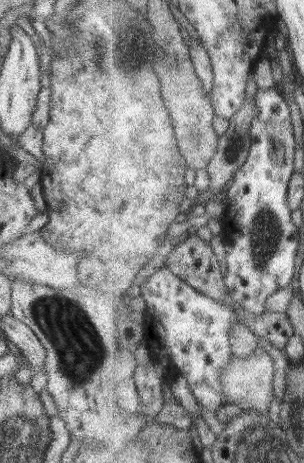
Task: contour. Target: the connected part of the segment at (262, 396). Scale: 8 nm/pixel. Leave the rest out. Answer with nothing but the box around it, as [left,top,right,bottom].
[222,347,276,412]

